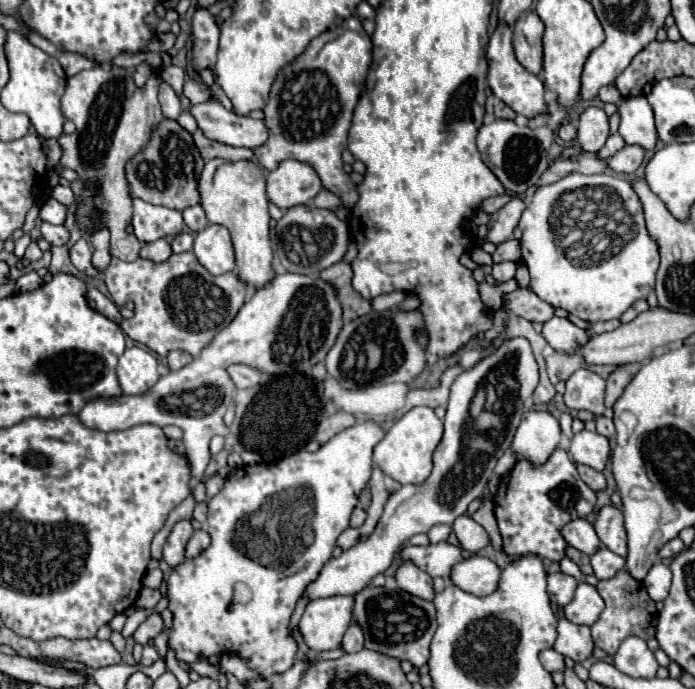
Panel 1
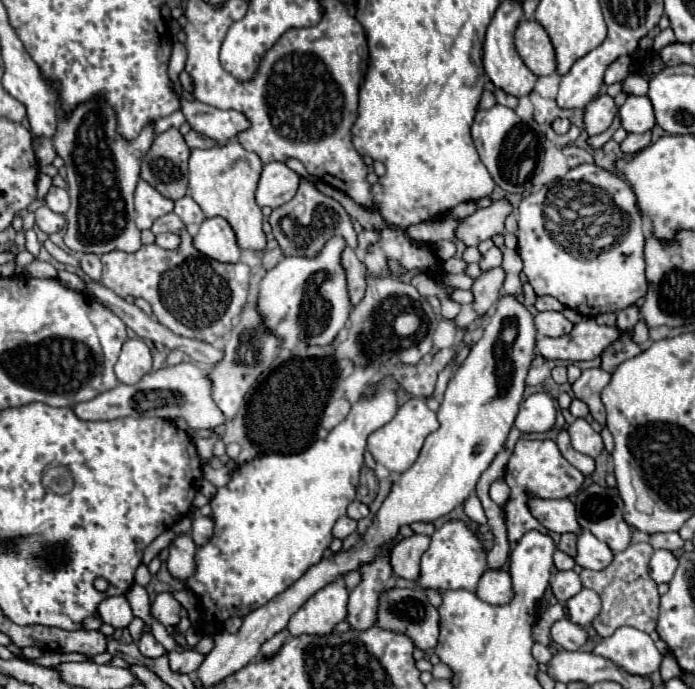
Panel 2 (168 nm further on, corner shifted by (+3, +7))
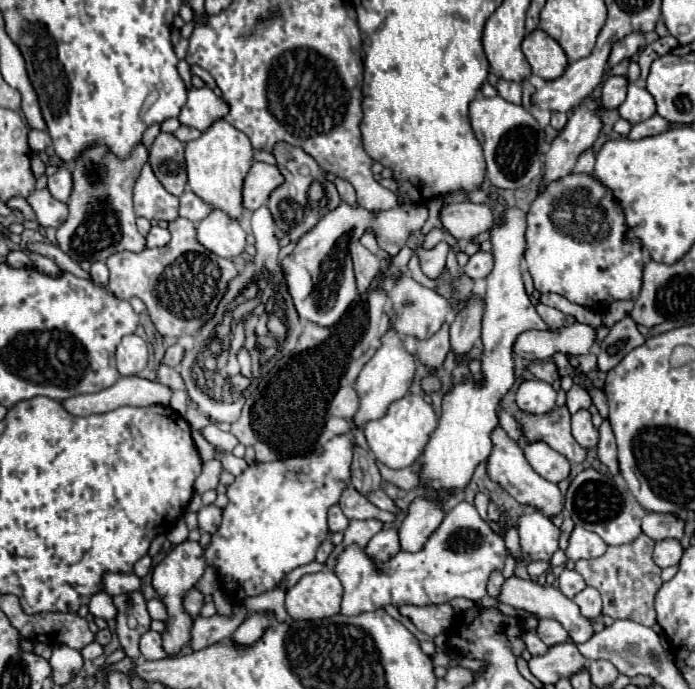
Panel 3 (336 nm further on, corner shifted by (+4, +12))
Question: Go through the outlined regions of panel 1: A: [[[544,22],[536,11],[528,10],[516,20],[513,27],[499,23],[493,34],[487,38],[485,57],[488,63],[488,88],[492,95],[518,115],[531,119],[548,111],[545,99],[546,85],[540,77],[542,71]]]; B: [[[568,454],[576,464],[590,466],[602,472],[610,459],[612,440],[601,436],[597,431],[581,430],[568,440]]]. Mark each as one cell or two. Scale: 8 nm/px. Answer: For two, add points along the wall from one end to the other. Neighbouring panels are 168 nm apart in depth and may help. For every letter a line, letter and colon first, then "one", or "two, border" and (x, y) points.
A: two, border (512, 27), (511, 44), (516, 59), (528, 71), (539, 75)
B: one

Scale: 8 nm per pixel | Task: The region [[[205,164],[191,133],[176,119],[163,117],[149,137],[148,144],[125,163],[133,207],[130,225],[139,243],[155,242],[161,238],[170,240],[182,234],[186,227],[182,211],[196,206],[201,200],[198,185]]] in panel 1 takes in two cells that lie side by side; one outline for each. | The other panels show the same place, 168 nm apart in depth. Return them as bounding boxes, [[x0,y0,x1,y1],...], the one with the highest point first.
[[124,117,206,211],[130,198,186,243]]

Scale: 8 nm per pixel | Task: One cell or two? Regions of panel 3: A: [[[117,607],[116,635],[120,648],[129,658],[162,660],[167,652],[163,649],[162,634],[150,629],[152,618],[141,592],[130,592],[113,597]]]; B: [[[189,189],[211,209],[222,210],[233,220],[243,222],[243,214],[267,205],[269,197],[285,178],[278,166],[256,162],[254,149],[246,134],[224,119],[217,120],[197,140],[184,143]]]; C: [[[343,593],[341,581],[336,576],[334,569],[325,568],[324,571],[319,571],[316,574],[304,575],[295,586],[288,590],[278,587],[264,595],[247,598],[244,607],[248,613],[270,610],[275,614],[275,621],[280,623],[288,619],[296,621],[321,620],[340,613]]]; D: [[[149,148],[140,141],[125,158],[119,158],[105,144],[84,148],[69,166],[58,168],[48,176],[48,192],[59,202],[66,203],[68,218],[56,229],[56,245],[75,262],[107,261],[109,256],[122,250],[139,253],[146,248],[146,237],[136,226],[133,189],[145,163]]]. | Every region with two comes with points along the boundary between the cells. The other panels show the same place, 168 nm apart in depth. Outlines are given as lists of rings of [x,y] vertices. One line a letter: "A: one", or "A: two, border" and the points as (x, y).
A: two, border (149, 628), (139, 638), (138, 642), (142, 658)
B: two, border (254, 161), (246, 172), (242, 184), (242, 205), (249, 212)
C: two, border (286, 590), (283, 602), (285, 611), (290, 618)
D: two, border (70, 168), (71, 191), (68, 200), (65, 202)

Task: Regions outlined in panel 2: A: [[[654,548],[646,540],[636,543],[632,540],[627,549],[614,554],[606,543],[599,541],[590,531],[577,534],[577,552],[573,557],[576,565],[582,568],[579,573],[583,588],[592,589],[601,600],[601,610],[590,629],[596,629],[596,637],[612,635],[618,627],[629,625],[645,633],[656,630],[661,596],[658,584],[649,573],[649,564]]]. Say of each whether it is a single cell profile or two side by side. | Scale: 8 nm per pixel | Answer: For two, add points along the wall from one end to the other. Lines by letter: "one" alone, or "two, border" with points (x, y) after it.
A: two, border (614, 554), (610, 563), (599, 570), (582, 568)

